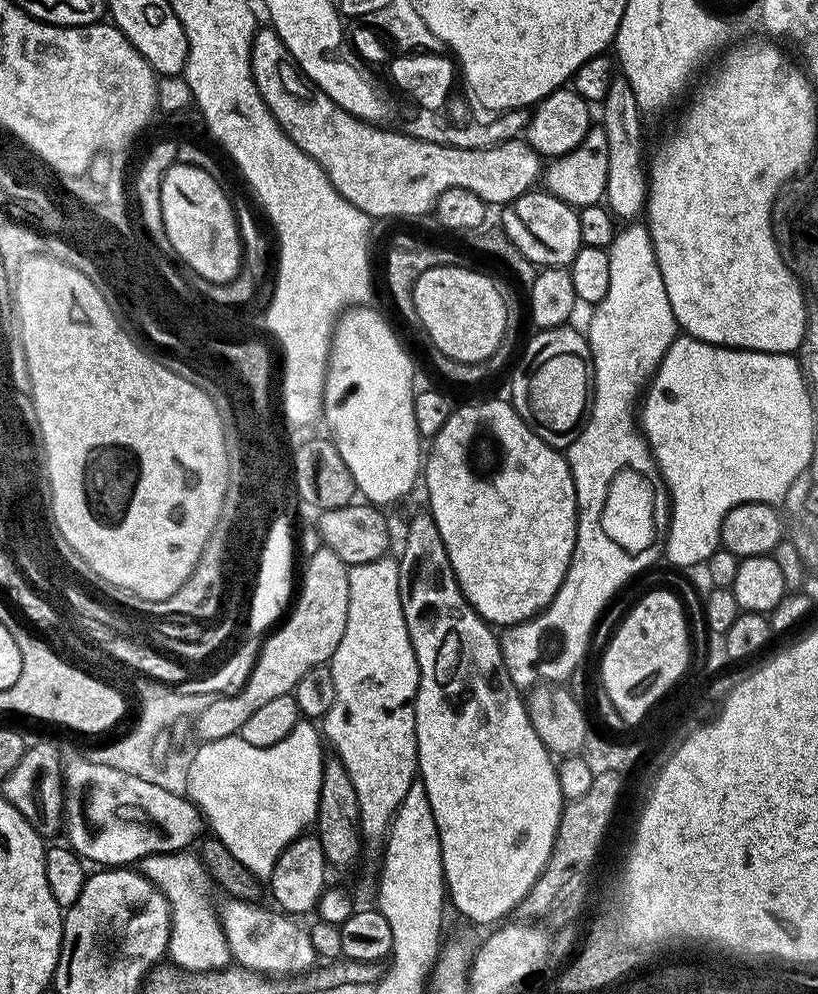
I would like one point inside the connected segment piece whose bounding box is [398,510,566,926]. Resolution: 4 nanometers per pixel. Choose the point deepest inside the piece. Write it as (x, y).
(495, 792)

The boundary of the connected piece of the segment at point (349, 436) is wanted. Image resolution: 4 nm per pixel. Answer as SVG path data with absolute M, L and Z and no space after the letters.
M353 306L336 321L323 398L327 435L353 475L357 493L373 506L402 499L418 484L422 472L422 437L414 422L412 360L372 306Z

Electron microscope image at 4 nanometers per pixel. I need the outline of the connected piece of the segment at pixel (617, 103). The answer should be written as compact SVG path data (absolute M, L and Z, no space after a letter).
M622 74L613 75L612 81L602 103L604 121L602 127L608 143L608 177L604 200L606 207L617 221L632 222L636 216L645 211L648 199L648 173L646 171L646 152L644 156L644 124L638 106L638 98L634 98L634 90L630 90L630 82Z

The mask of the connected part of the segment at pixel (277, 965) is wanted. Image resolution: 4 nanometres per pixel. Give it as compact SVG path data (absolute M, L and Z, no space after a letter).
M231 897L224 900L222 906L219 905L218 915L237 965L273 978L303 975L317 965L318 957L308 931L300 928L295 919L278 910L268 910L259 903Z

